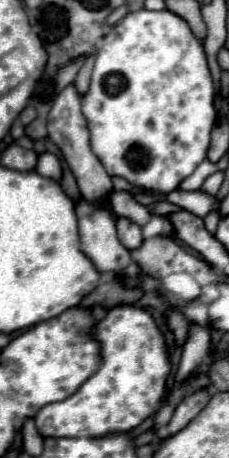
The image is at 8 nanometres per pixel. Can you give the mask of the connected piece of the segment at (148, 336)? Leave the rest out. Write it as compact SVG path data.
M116 306L98 322L94 332L102 344L102 366L70 398L40 408L34 420L44 438L98 438L112 432L128 432L162 406L170 360L154 318L134 306Z

